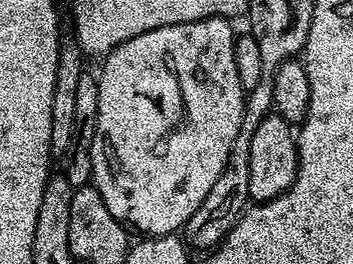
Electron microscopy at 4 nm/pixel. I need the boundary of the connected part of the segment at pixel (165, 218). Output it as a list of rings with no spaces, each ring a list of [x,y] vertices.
[[[214,16],[206,17],[194,22],[175,24],[174,26],[158,26],[154,30],[146,30],[146,34],[138,34],[126,42],[122,42],[116,49],[103,57],[104,64],[98,71],[98,118],[96,129],[92,139],[92,179],[91,187],[102,194],[102,202],[106,202],[106,210],[114,214],[118,223],[127,226],[133,233],[150,236],[171,236],[179,233],[184,223],[202,206],[206,194],[214,187],[214,182],[224,172],[226,158],[230,154],[230,146],[240,133],[242,118],[244,117],[244,97],[246,90],[242,82],[238,82],[238,66],[234,62],[234,50],[236,49],[237,33],[232,32],[233,21],[231,19]]]

